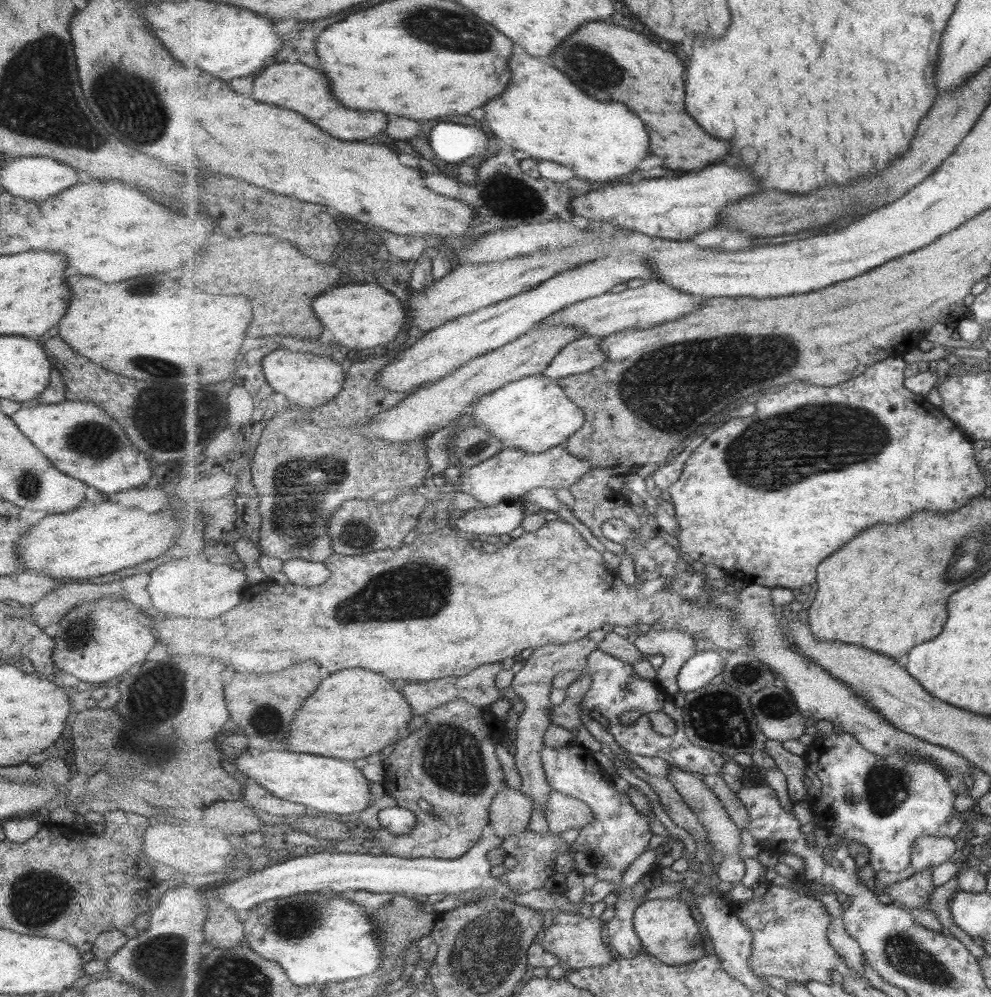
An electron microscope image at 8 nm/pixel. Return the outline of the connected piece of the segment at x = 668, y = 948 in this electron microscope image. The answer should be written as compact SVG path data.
M669 897L667 900L649 900L641 904L637 908L634 916L634 926L636 927L637 934L642 940L642 946L646 952L661 959L661 962L669 966L689 964L697 959L705 956L705 940L699 932L701 926L695 922L693 918L694 910L687 904L685 900L677 900L675 897Z

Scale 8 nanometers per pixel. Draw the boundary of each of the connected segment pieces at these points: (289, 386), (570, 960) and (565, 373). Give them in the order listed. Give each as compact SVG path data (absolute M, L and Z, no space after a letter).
M279 348L265 356L263 371L267 381L277 392L283 392L289 400L301 406L317 408L333 401L343 390L348 378L348 364L337 364L331 357L312 352L293 352L288 348Z
M552 910L553 921L548 929L543 932L540 945L551 951L561 962L574 969L592 966L610 965L617 955L609 945L603 942L603 921L599 918L584 918L581 914L573 916L561 910Z
M583 336L570 342L557 353L544 374L548 378L561 379L578 373L587 373L603 366L607 356L600 349L600 340L605 336Z

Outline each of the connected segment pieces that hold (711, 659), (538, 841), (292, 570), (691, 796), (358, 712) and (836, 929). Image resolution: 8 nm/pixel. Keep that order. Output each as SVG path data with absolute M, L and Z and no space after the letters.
M720 650L695 653L680 669L676 678L681 691L693 692L705 688L715 676L723 672L726 656Z
M526 828L521 834L514 834L513 837L505 839L502 848L517 860L517 866L501 876L503 884L507 884L511 890L521 893L544 890L560 895L567 890L567 876L575 872L575 852L572 844L561 839L561 833L555 834L548 830L545 834L539 834Z
M297 557L284 561L281 571L292 584L308 587L324 585L332 575L327 564Z
M672 765L670 773L666 776L677 788L678 791L683 795L683 798L688 802L691 810L699 817L701 824L707 829L709 841L715 847L719 853L722 854L722 861L718 865L716 871L716 881L727 882L731 884L741 883L743 876L745 876L745 862L742 857L743 852L741 844L742 830L731 821L727 810L723 808L721 800L717 798L715 792L707 788L707 784L693 776L689 771L681 770L679 767Z
M351 668L331 674L305 710L297 714L289 746L293 752L321 754L341 760L359 760L377 754L389 744L397 744L411 724L414 712L409 701L385 675L373 670Z
M841 916L831 920L828 937L829 942L832 943L833 948L840 954L840 957L844 959L847 966L851 970L858 972L861 977L864 977L864 950L859 942L847 932L845 921Z

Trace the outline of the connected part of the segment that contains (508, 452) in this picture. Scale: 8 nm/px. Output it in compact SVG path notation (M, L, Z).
M564 445L547 449L541 454L531 454L517 448L503 448L501 452L485 459L485 462L466 468L459 478L458 487L483 506L495 507L500 503L527 500L527 495L536 488L569 489L590 468L591 463L588 460L573 456Z

